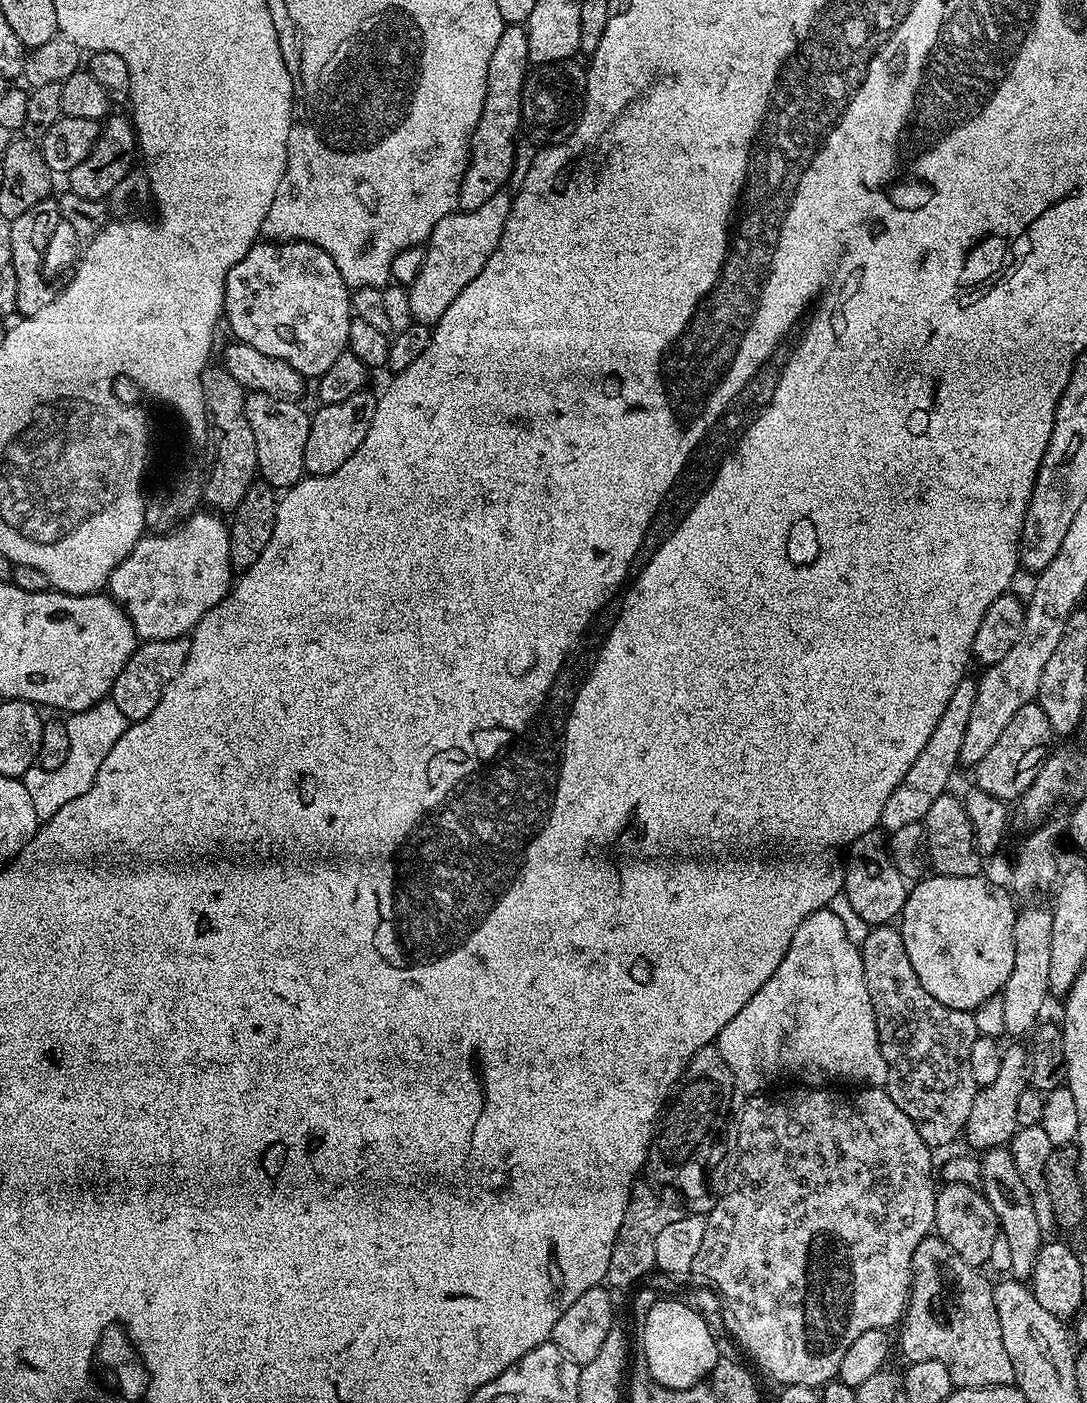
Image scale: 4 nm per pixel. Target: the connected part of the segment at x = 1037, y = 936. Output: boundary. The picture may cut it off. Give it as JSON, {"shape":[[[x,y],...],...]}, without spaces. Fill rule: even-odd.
{"shape":[[[1021,907],[1017,911],[1014,926],[1014,970],[1010,970],[1010,978],[1006,978],[1002,993],[1006,1006],[1006,1033],[1014,1034],[1016,1036],[1013,1037],[1016,1038],[1031,1033],[1041,1019],[1040,1011],[1043,1010],[1044,1003],[1050,1000],[1050,930],[1054,930],[1051,907]]]}

